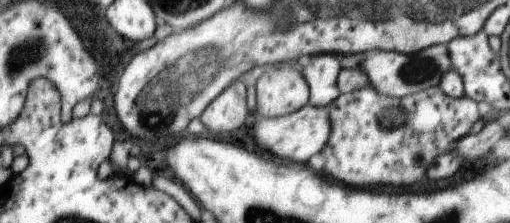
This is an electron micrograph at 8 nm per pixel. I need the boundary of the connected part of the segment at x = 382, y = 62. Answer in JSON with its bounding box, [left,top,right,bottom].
[358,45,451,98]

